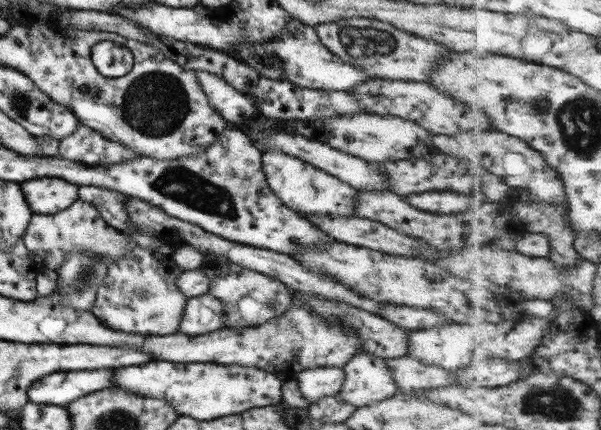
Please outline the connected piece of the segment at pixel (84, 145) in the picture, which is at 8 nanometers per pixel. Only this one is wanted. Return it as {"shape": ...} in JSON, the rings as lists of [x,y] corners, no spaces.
{"shape":[[[79,124],[72,134],[58,141],[57,155],[94,167],[98,164],[118,164],[140,157],[124,145],[106,140],[99,132],[83,124]]]}

